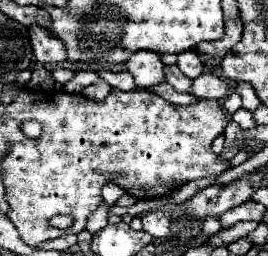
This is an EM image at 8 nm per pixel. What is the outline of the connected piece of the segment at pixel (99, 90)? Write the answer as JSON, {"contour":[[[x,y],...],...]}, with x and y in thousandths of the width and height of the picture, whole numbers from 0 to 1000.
{"contour":[[[388,309],[358,316],[351,332],[336,332],[306,355],[306,371],[321,371],[328,387],[351,387],[351,395],[381,395],[403,363],[410,363],[410,324],[396,324]]]}

